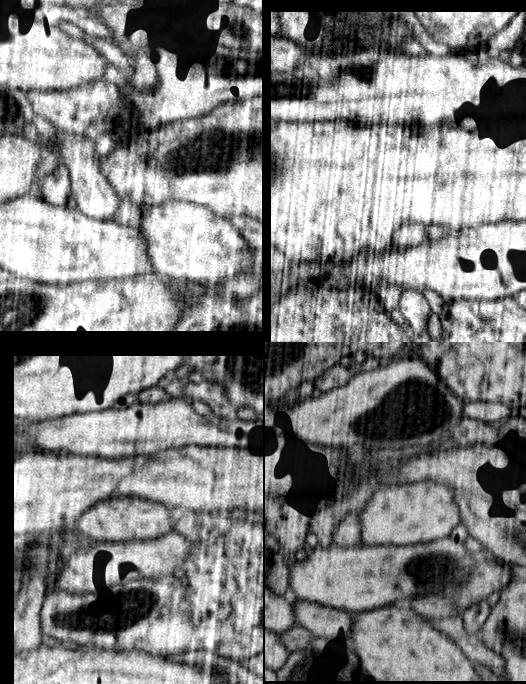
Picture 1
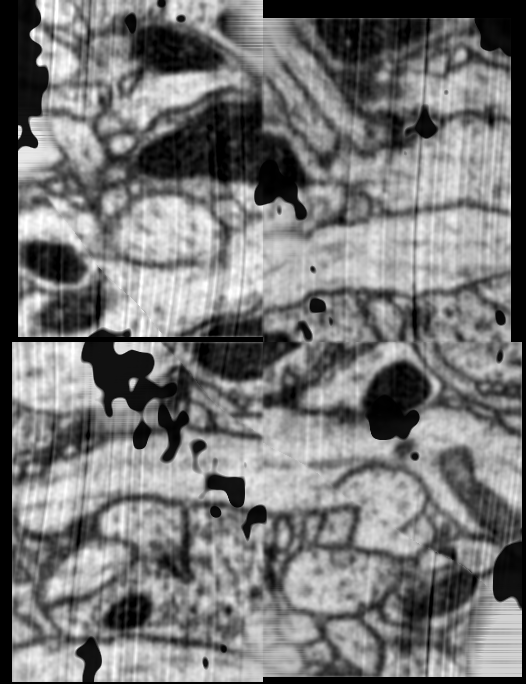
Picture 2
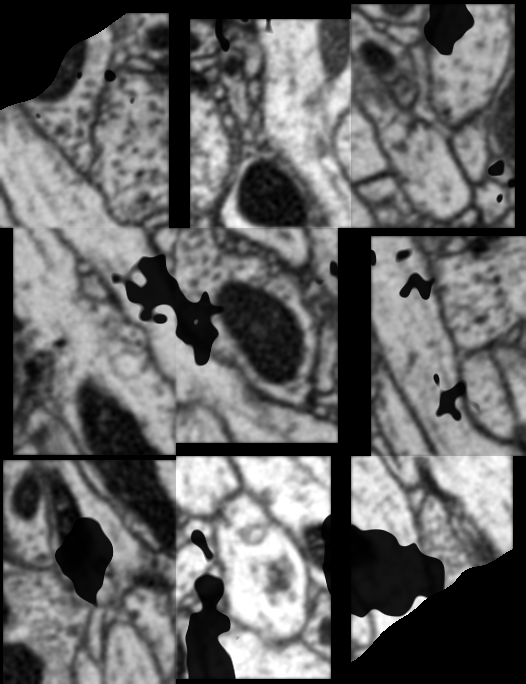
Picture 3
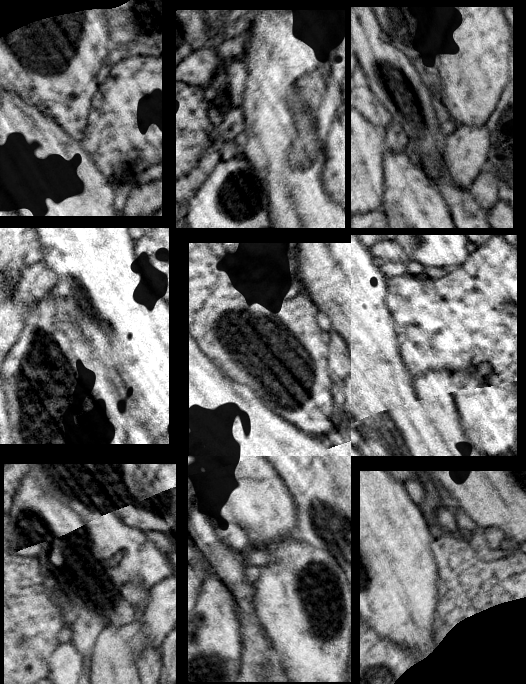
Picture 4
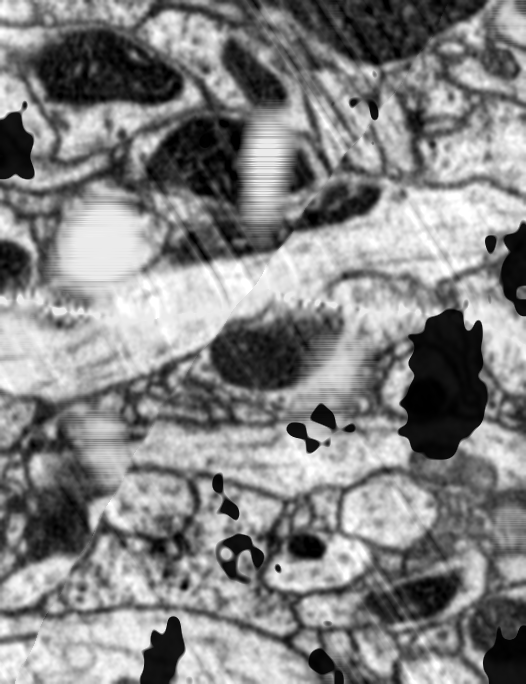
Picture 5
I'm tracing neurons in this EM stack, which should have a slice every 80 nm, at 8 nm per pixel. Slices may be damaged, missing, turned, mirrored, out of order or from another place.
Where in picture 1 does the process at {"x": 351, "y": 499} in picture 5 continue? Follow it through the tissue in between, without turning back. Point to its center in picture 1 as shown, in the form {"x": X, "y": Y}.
{"x": 401, "y": 516}

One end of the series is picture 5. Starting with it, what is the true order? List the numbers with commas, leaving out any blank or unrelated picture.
5, 4, 2, 3, 1

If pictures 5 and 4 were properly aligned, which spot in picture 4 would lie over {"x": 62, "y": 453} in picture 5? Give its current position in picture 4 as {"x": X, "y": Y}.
{"x": 464, "y": 501}

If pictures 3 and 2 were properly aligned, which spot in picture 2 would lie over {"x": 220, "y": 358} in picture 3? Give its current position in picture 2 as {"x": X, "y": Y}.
{"x": 262, "y": 298}

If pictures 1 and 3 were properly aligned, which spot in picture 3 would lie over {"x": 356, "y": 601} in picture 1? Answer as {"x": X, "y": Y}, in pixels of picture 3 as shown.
{"x": 439, "y": 143}

